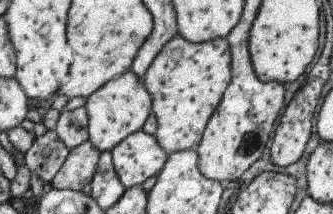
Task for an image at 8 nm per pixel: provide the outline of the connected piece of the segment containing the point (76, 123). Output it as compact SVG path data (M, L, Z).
M86 108L61 111L55 130L69 150L85 142L90 138Z

